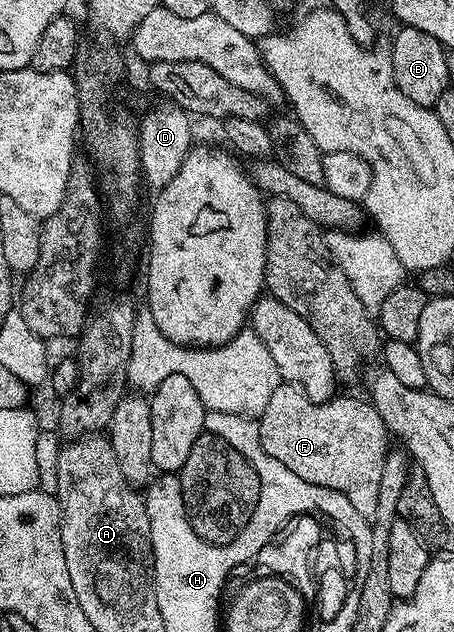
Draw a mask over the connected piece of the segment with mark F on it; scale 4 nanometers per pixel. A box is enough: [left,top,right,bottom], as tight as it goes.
[257,381,388,521]

